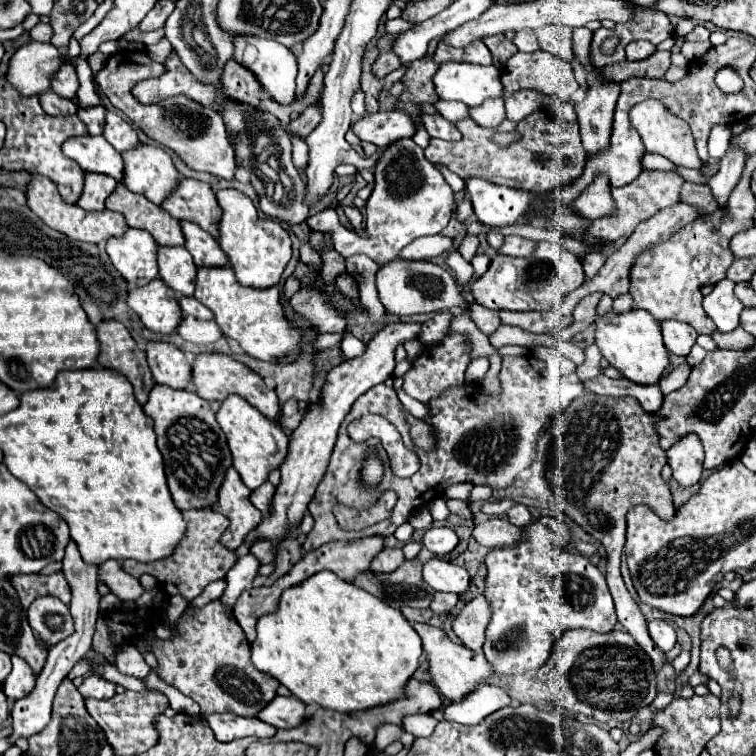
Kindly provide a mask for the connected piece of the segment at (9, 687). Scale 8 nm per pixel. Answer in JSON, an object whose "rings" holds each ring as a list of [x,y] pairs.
{"rings":[[[11,656],[11,664],[13,664],[13,670],[3,682],[3,692],[9,698],[19,700],[19,698],[27,696],[33,690],[35,674],[33,674],[33,670],[29,670],[29,664],[23,658]]]}

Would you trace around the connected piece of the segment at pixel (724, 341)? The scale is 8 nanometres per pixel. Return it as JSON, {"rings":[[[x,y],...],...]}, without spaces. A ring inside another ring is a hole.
{"rings":[[[741,326],[731,330],[729,334],[721,334],[719,330],[715,330],[711,334],[711,338],[715,340],[715,344],[719,348],[731,348],[731,350],[743,350],[743,348],[749,348],[755,342],[755,338],[749,332],[745,332]]]}

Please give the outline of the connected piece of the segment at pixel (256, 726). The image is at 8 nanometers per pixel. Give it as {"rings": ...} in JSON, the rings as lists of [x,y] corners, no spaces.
{"rings":[[[207,714],[205,720],[209,722],[209,728],[213,730],[215,738],[219,742],[231,742],[235,738],[243,736],[255,736],[255,738],[271,738],[275,734],[275,728],[261,722],[259,718],[243,718],[235,714]]]}

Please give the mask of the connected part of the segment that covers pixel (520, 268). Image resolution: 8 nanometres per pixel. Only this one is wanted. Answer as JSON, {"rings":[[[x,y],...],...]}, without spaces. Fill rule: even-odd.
{"rings":[[[539,242],[537,250],[527,262],[503,254],[495,254],[487,272],[471,284],[471,294],[475,302],[489,310],[549,310],[559,300],[581,286],[585,272],[581,260],[567,252],[557,242]],[[555,288],[555,294],[553,294]]]}

